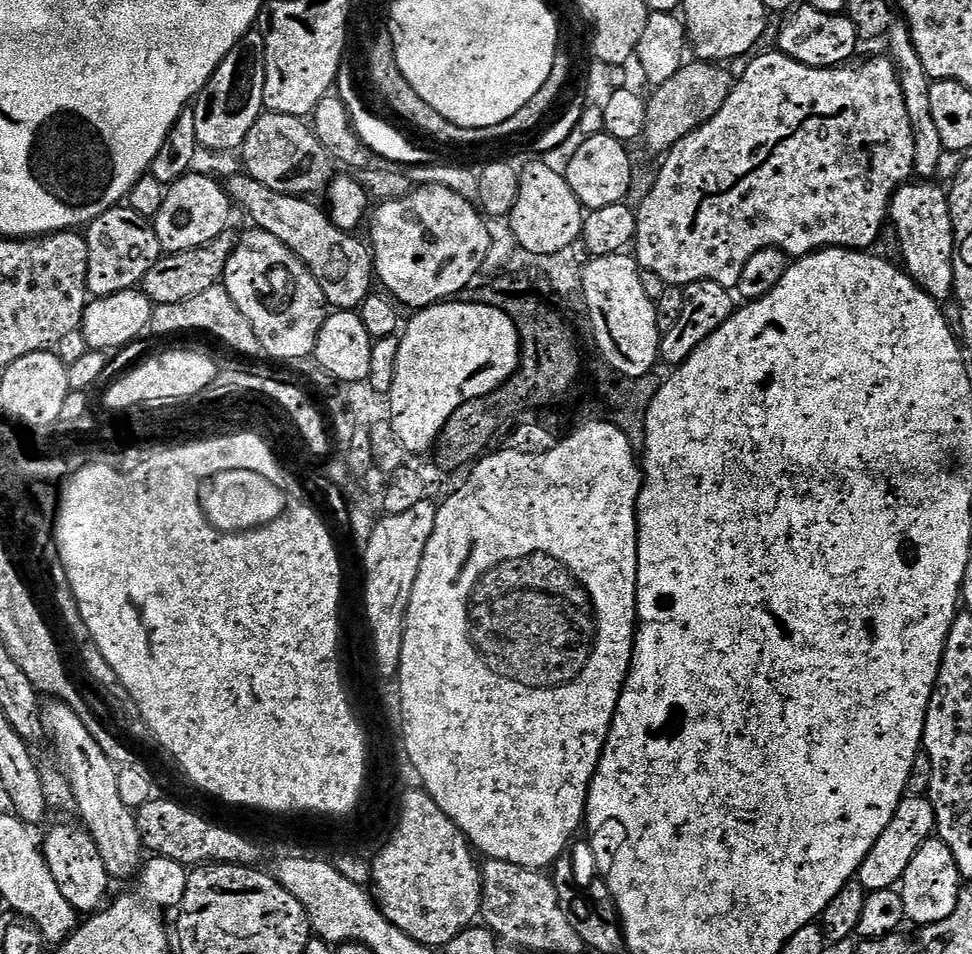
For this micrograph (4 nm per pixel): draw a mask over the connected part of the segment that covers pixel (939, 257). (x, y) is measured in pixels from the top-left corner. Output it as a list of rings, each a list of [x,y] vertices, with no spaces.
[[[909,182],[892,195],[890,224],[896,227],[900,239],[903,267],[916,285],[938,302],[951,301],[955,286],[956,238],[952,229],[949,193],[936,182]]]

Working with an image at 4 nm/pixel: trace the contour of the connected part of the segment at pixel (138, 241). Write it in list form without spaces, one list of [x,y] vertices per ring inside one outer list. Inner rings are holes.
[[[131,206],[106,210],[86,228],[88,241],[88,291],[93,297],[109,296],[136,288],[159,262],[162,249],[153,221],[138,214]]]

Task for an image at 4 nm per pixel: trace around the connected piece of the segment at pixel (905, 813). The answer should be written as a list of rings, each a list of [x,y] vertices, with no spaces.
[[[905,795],[904,801],[898,806],[898,810],[894,814],[894,818],[890,818],[890,826],[886,826],[886,830],[882,830],[882,834],[878,838],[878,842],[874,842],[874,846],[870,850],[870,854],[866,854],[866,858],[862,862],[858,873],[858,881],[868,894],[884,894],[887,888],[892,888],[903,881],[906,870],[910,866],[910,862],[920,852],[927,840],[933,839],[936,832],[936,808],[933,806],[928,796],[910,796]]]

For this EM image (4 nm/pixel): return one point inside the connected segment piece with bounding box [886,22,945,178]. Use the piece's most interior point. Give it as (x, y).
(916, 85)

